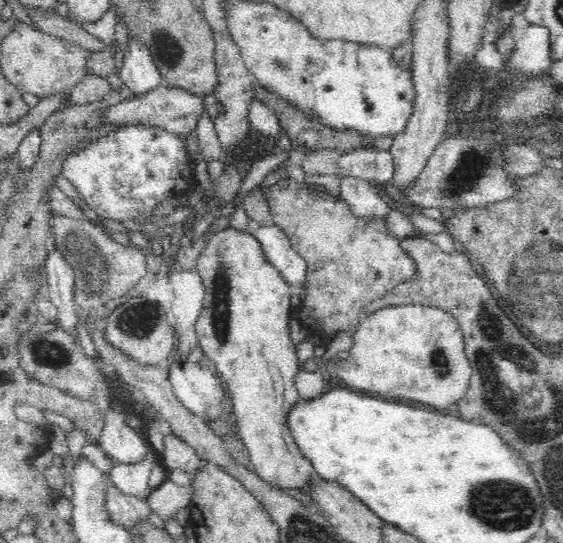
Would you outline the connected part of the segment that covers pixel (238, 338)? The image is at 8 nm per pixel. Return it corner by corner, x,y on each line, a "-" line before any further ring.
228,227
214,232
207,238
206,245
198,254
196,269
200,274
205,289
203,306
196,320
195,329
199,348
202,349
201,358
204,362
211,362
214,368
216,368
216,371
222,374
222,378
226,382
226,385
228,385
228,391
230,392
230,396
232,396
232,405
234,406
237,425
239,426
239,434
241,435
241,441
246,450
247,458
253,463
253,469
256,470
265,481
269,481
269,483
273,483
273,485
278,485
283,489
283,492
286,493
287,490
298,489
306,493
309,481
313,477
313,463
304,456
304,453
302,453
302,450
300,450
298,444
296,444
289,423
292,409
295,409
295,406
299,403
298,391
295,389
295,378
303,365
297,357
297,346
290,341
290,311
297,303
296,297
289,289
289,283
284,279
284,276
282,276
282,272
268,259
267,253
264,252
262,242
260,242
254,234
240,231
240,229
234,229
234,227

